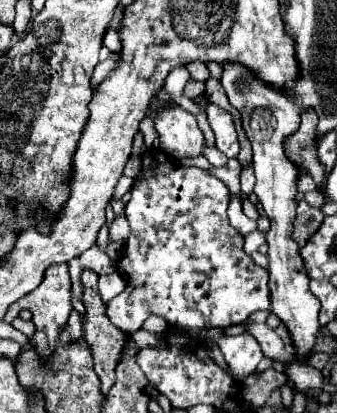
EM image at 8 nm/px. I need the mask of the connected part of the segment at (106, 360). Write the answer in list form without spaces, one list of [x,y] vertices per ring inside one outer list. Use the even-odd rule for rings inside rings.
[[[83,271],[81,273],[81,281],[83,281],[83,305],[85,305],[85,313],[83,313],[83,339],[89,343],[91,347],[91,355],[93,355],[93,361],[95,361],[95,373],[99,375],[101,379],[101,391],[103,395],[109,393],[113,381],[115,381],[115,367],[121,359],[121,353],[129,341],[129,335],[127,333],[121,333],[121,329],[117,329],[109,319],[107,319],[107,313],[105,313],[105,303],[101,301],[99,297],[99,289],[97,289],[97,273],[93,271]]]

